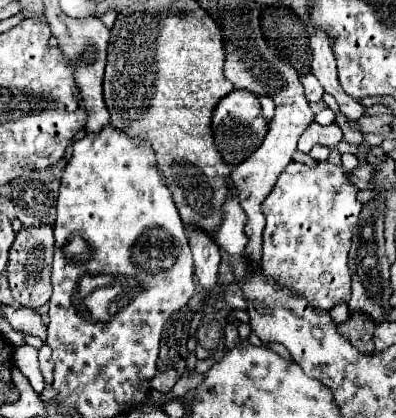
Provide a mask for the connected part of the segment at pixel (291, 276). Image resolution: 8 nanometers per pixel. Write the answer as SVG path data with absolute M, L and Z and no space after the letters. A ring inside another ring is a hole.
M293 161L281 173L273 191L261 205L267 219L263 231L263 275L277 281L277 285L281 287L287 287L291 293L305 297L317 311L331 311L337 303L347 303L351 299L351 275L347 269L347 253L363 203L357 201L359 189L349 181L349 175L349 169L345 169L343 165L331 165L329 161L311 167Z

